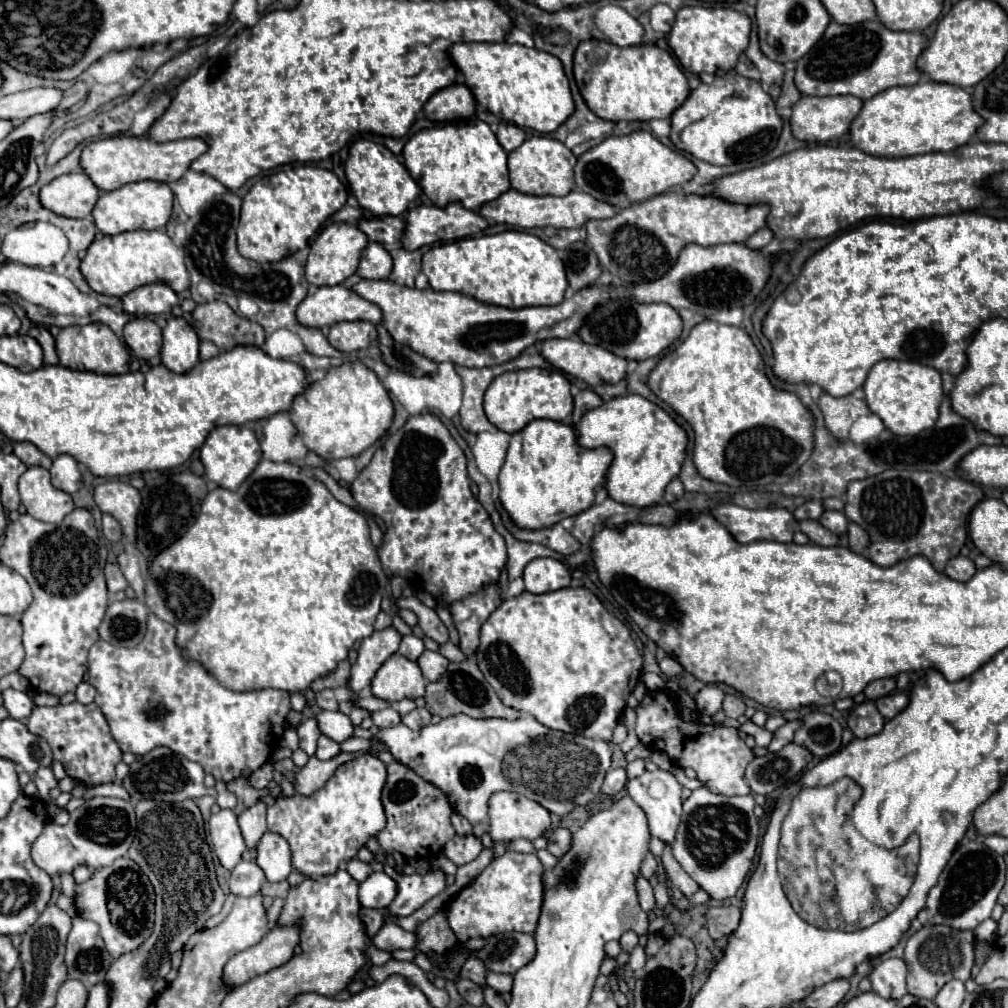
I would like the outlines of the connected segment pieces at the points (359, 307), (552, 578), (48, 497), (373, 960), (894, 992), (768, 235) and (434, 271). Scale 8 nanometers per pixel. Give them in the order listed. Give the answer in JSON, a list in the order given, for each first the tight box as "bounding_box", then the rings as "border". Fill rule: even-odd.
[{"bounding_box":[296,286,382,328],"border":[[[320,286],[308,294],[296,310],[298,320],[310,328],[332,326],[344,320],[368,320],[382,324],[382,310],[344,286]]]},{"bounding_box":[524,558,570,594],"border":[[[534,558],[524,568],[526,590],[532,594],[544,594],[570,586],[570,570],[554,558]]]},{"bounding_box":[18,466,74,522],"border":[[[42,466],[28,468],[18,482],[20,500],[28,514],[42,522],[60,522],[68,512],[74,510],[70,494],[50,484],[50,472]]]},{"bounding_box":[368,946,392,966],"border":[[[368,946],[368,958],[370,958],[370,964],[374,964],[374,966],[382,966],[382,964],[386,964],[390,958],[392,958],[392,954],[390,952],[386,952],[386,950],[378,950],[376,946]]]},{"bounding_box":[870,958,906,998],"border":[[[888,958],[870,972],[872,990],[884,998],[902,998],[906,994],[906,962],[902,958]]]},{"bounding_box":[746,226,774,250],"border":[[[766,226],[766,228],[760,228],[750,240],[746,240],[746,244],[748,244],[750,248],[758,248],[758,250],[760,250],[760,248],[764,248],[772,238],[774,238],[774,232]]]},{"bounding_box":[422,229,568,308],"border":[[[517,229],[432,246],[422,256],[422,272],[428,276],[432,290],[452,290],[506,308],[556,306],[564,300],[568,288],[564,264],[556,250],[538,236]]]}]

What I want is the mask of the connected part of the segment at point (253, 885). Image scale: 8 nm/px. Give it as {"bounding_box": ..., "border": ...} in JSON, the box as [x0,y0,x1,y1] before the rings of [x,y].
{"bounding_box":[230,860,266,896],"border":[[[242,860],[230,874],[230,890],[236,896],[254,896],[262,888],[264,880],[266,876],[262,874],[262,868],[256,862]]]}

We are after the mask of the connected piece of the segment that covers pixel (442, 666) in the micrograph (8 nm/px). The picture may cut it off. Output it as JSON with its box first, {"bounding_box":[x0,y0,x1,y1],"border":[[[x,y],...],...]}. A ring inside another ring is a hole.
{"bounding_box":[416,650,448,682],"border":[[[424,650],[416,662],[418,662],[424,678],[430,682],[438,680],[446,672],[446,666],[448,666],[448,660],[440,652],[432,652],[432,650]]]}

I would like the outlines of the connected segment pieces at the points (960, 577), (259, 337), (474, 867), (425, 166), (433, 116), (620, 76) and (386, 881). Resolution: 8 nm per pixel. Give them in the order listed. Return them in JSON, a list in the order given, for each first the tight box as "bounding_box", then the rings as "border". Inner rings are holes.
[{"bounding_box":[944,556,976,582],"border":[[[956,556],[952,560],[948,560],[946,568],[944,568],[944,574],[950,576],[952,580],[958,580],[958,582],[968,582],[974,574],[976,574],[976,566],[970,558],[964,558],[964,556]]]},{"bounding_box":[192,300,264,352],"border":[[[214,300],[198,304],[192,312],[194,330],[200,340],[214,342],[220,352],[234,348],[236,344],[264,344],[264,330],[258,322],[238,316],[226,302]]]},{"bounding_box":[448,846,494,892],"border":[[[492,846],[492,848],[484,848],[484,850],[480,852],[480,856],[478,856],[474,862],[460,866],[458,872],[456,872],[456,876],[454,876],[456,882],[454,882],[452,886],[448,886],[448,890],[458,892],[458,890],[464,888],[468,882],[472,882],[472,880],[474,880],[474,878],[476,878],[476,876],[490,864],[492,856],[494,856],[494,846]]]},{"bounding_box":[402,118,510,210],"border":[[[478,118],[468,120],[466,124],[444,124],[444,126],[420,130],[406,142],[402,155],[410,176],[416,180],[416,174],[418,174],[420,188],[438,208],[458,202],[468,210],[480,210],[482,204],[492,202],[494,198],[498,198],[500,194],[504,194],[510,188],[508,166],[506,166],[508,154],[502,150],[502,146],[498,146],[498,140],[496,140],[494,132],[490,130],[490,126]]]},{"bounding_box":[424,84,474,122],"border":[[[452,84],[446,90],[438,90],[424,106],[424,116],[432,122],[454,122],[454,118],[470,118],[474,112],[474,94],[464,84]]]},{"bounding_box":[574,40,690,122],"border":[[[602,40],[580,42],[574,54],[574,78],[588,108],[610,122],[670,118],[690,94],[690,84],[672,54],[654,44],[620,48]]]},{"bounding_box":[360,872,398,908],"border":[[[372,872],[360,884],[360,904],[366,908],[390,906],[394,894],[398,894],[398,884],[386,872]]]}]

